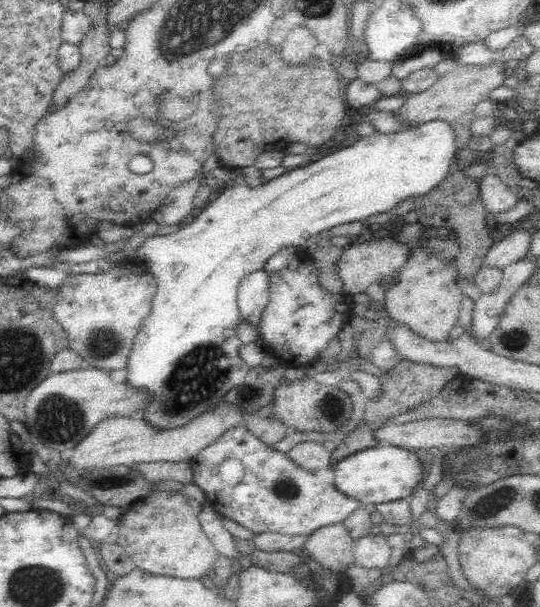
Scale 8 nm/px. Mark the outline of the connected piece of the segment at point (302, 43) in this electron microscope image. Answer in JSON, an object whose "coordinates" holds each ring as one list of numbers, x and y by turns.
{"coordinates":[[295,27,280,45,280,57,288,66,309,64,314,58,314,48,319,41,312,35,312,32,304,27]]}

